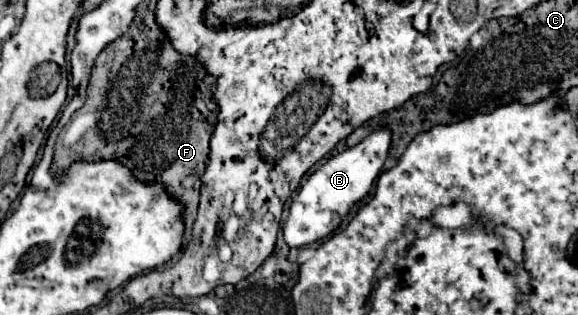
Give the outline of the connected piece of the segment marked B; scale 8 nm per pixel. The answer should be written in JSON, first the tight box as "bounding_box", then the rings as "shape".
{"bounding_box":[282,129,390,247],"shape":[[[380,129],[376,133],[370,133],[356,147],[342,151],[340,155],[328,159],[320,169],[316,169],[294,197],[290,205],[290,215],[282,227],[284,241],[288,243],[288,247],[304,247],[336,231],[350,213],[350,209],[370,193],[372,183],[380,175],[388,157],[388,147],[390,131]]]}

